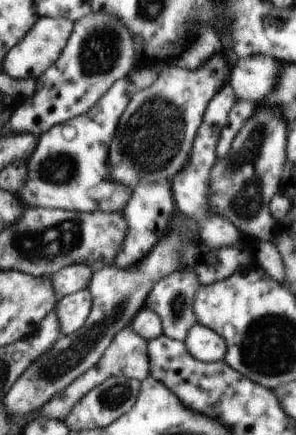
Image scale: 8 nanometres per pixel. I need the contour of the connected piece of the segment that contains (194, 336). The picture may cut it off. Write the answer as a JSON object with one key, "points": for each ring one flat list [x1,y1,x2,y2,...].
{"points":[[196,322,185,339,188,353,202,363,219,362,225,359,226,343,218,332,212,331,209,327]]}

